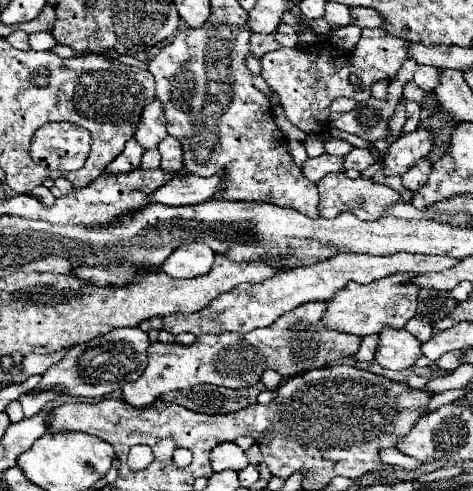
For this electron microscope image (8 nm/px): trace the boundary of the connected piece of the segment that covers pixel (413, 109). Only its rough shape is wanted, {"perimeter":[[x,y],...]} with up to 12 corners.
{"perimeter":[[405,101],[407,123],[403,133],[411,133],[419,125],[421,107]]}

